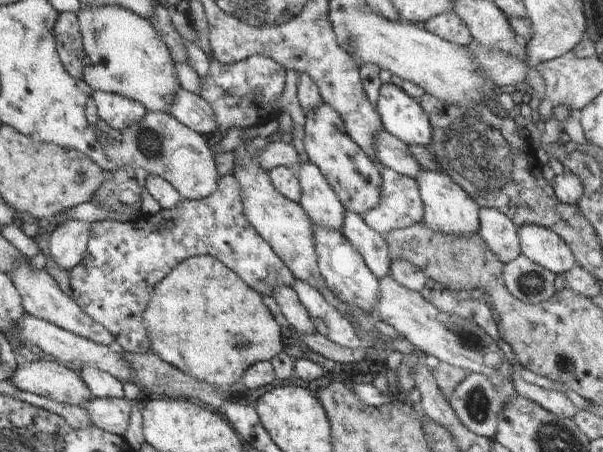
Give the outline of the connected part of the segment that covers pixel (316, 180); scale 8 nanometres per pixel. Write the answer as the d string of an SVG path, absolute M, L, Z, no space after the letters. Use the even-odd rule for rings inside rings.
M312 162L302 164L298 179L302 190L299 204L311 221L325 230L342 232L346 209L319 167Z

